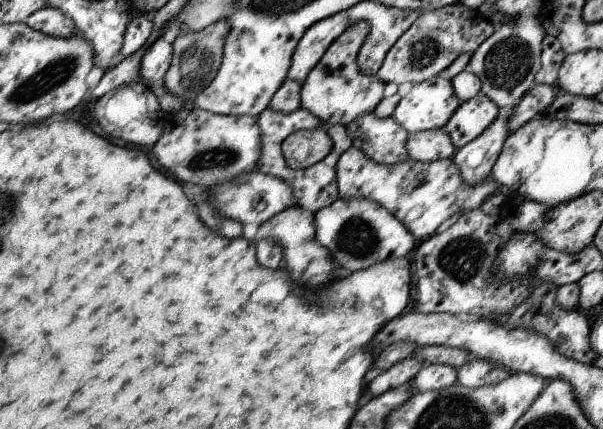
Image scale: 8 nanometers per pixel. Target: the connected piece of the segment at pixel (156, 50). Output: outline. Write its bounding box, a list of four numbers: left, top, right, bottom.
[139,36,173,84]

